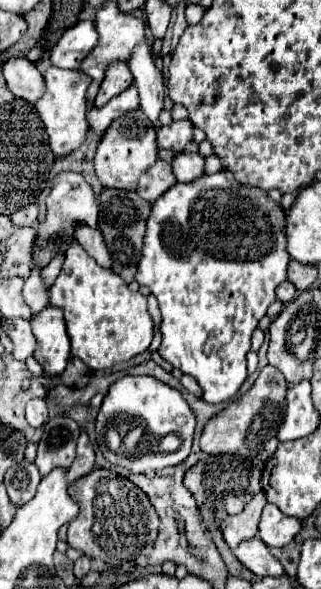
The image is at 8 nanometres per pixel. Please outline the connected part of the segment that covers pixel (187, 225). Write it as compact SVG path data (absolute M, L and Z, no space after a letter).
M221 170L217 174L205 174L201 178L197 178L195 182L189 184L175 184L171 190L167 190L167 194L163 194L161 198L157 198L153 202L151 208L151 218L147 220L147 234L145 234L145 246L143 246L143 258L139 260L139 270L135 280L139 284L149 286L149 290L157 296L159 300L159 308L161 308L161 332L163 332L163 342L159 346L159 354L173 366L179 368L183 374L191 374L199 386L203 388L203 400L209 404L217 404L217 402L225 402L231 400L239 388L243 386L243 382L247 380L247 366L245 366L245 354L251 350L251 334L253 330L259 326L259 320L267 314L269 304L273 304L277 300L275 296L275 288L287 280L287 264L291 260L289 252L287 252L287 236L285 236L285 210L269 198L269 194L261 188L253 188L253 186L243 186L235 180L235 176L229 170Z

